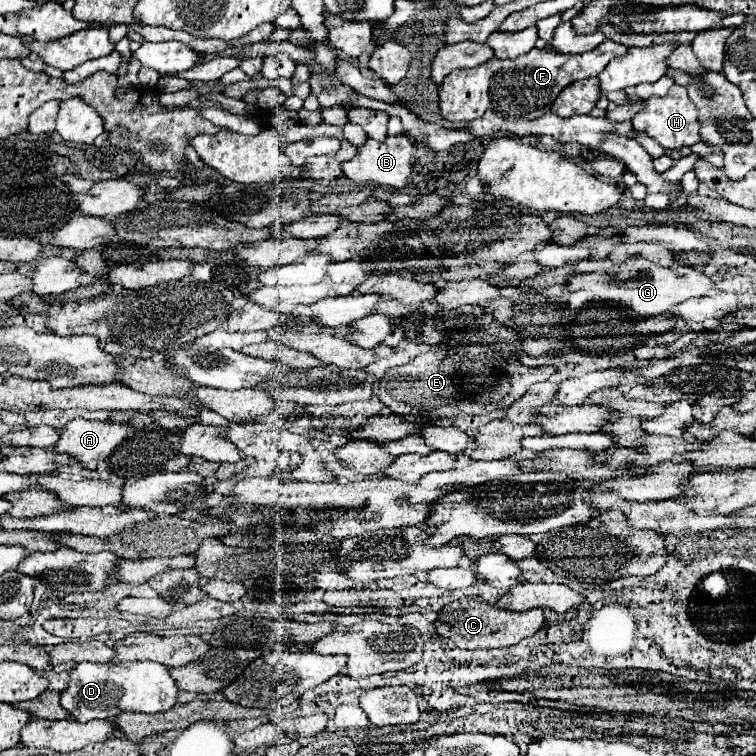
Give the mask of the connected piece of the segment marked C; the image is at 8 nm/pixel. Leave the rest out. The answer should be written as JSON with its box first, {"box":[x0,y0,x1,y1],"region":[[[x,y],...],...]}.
{"box":[435,596,545,650],"region":[[[469,596],[465,600],[457,600],[447,604],[435,622],[437,634],[451,638],[455,646],[467,648],[467,650],[489,650],[489,648],[505,648],[521,642],[523,638],[533,636],[545,622],[543,610],[533,608],[527,612],[511,612],[511,610],[499,610],[491,604],[485,604],[477,596]]]}

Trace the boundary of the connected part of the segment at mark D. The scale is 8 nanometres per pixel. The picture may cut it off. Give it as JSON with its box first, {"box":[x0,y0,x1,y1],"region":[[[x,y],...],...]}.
{"box":[61,662,177,722],"region":[[[81,662],[75,670],[71,670],[69,686],[61,692],[61,706],[73,714],[75,720],[87,722],[87,720],[109,720],[119,716],[121,712],[165,712],[177,702],[177,684],[171,680],[169,668],[159,662],[107,662],[107,664],[93,664],[93,662]]]}

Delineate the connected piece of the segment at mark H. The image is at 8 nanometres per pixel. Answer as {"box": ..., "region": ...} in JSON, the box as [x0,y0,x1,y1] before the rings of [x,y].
{"box":[633,86,699,150],"region":[[[671,86],[669,92],[663,98],[649,98],[645,110],[641,110],[633,118],[633,128],[645,132],[647,136],[655,138],[663,148],[669,150],[679,150],[681,146],[691,146],[699,142],[699,120],[697,120],[697,110],[687,98],[687,90],[683,86]]]}

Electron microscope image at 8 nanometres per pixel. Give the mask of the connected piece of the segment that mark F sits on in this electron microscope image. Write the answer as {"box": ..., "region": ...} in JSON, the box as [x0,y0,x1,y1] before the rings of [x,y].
{"box":[439,40,627,122],"region":[[[605,40],[597,48],[581,54],[559,54],[553,50],[533,48],[515,60],[491,58],[487,64],[479,64],[469,70],[455,70],[445,76],[443,84],[439,86],[441,114],[453,122],[471,122],[475,118],[481,118],[487,110],[505,118],[539,118],[549,112],[551,104],[567,84],[589,76],[599,76],[599,72],[603,72],[603,68],[615,56],[625,56],[627,50],[627,46],[613,40]]]}

